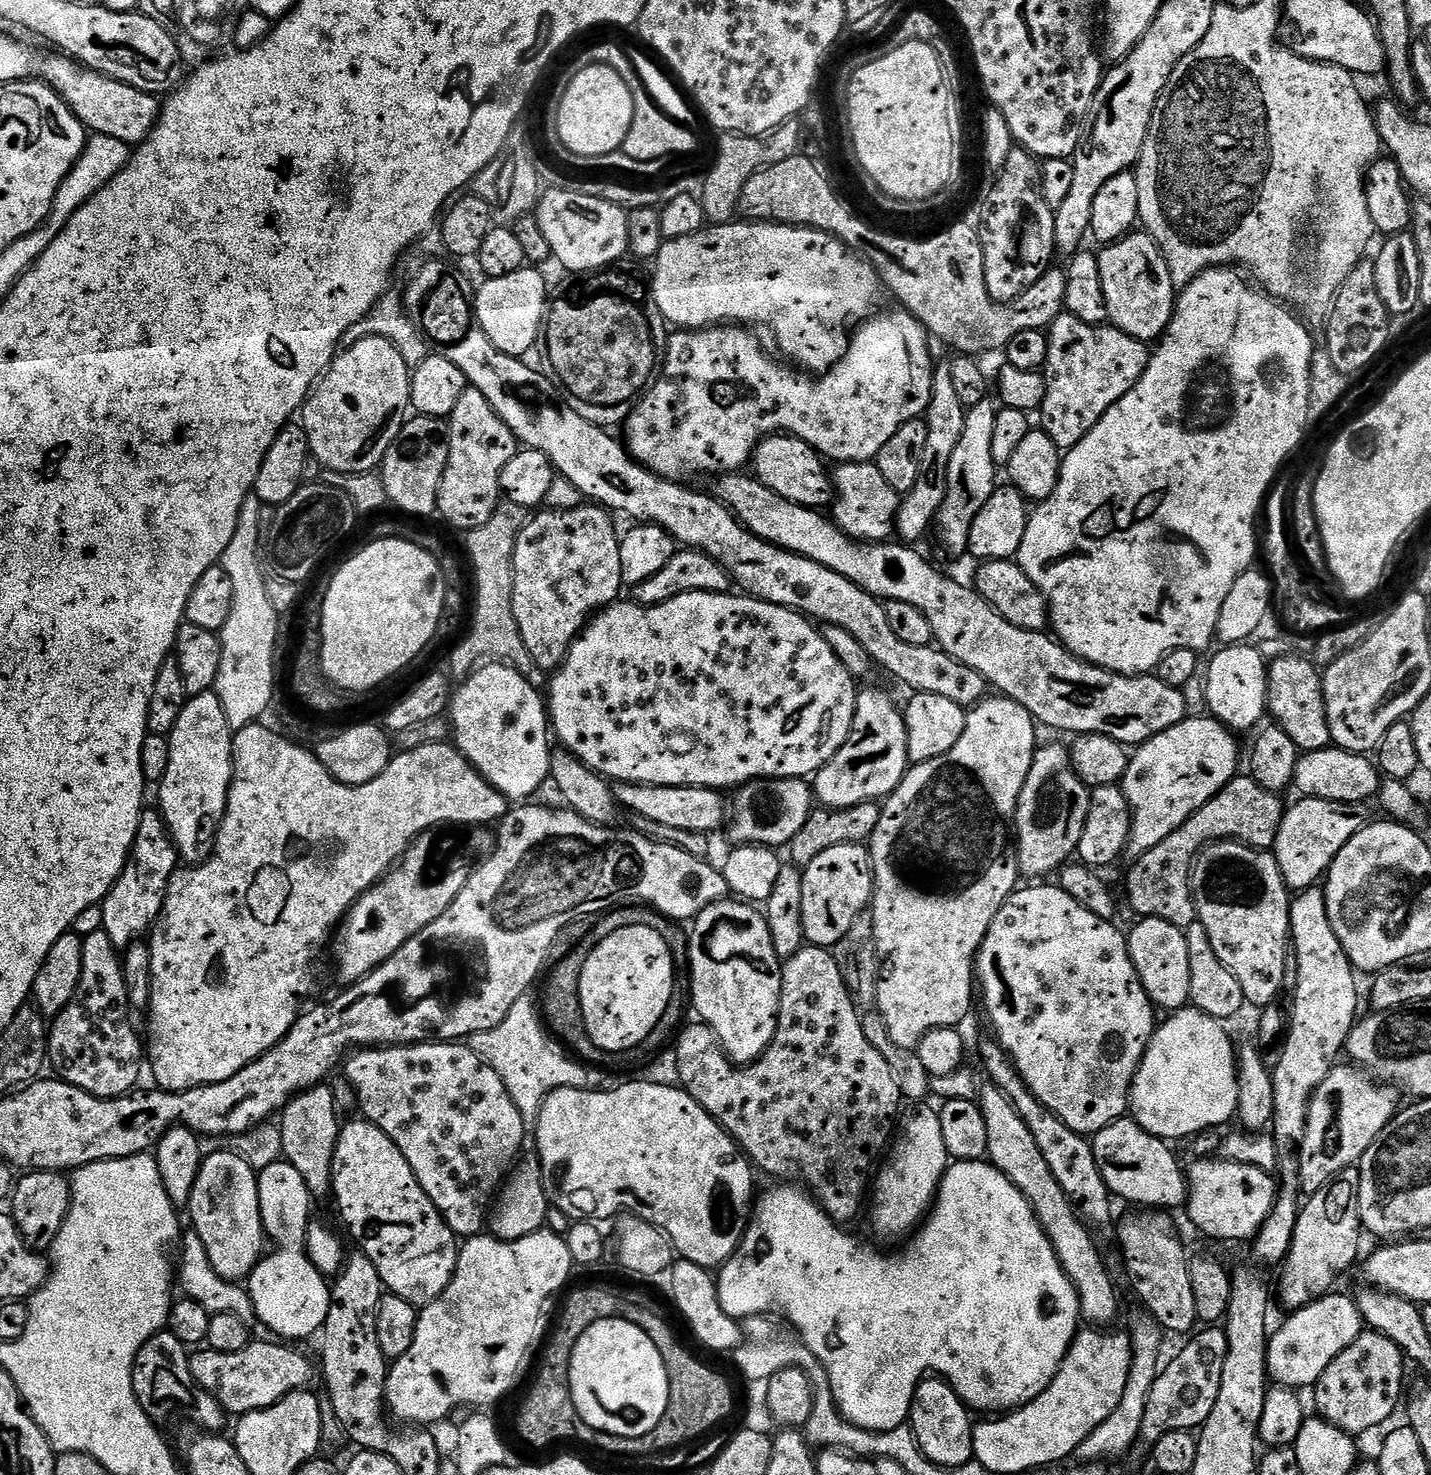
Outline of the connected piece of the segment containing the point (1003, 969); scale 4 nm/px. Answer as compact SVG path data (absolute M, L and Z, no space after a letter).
M1040 882L1037 888L1024 888L1012 893L1008 901L994 914L994 922L990 922L990 930L982 942L980 951L976 953L974 976L978 981L978 988L984 991L984 1008L988 1011L988 1020L992 1023L995 1039L1000 1041L1002 1047L1012 1059L1012 1066L1018 1070L1018 1074L1026 1082L1026 1086L1042 1102L1042 1106L1049 1108L1070 1130L1089 1138L1101 1132L1106 1126L1110 1126L1115 1120L1125 1119L1130 1108L1132 1095L1132 1083L1136 1077L1136 1071L1140 1068L1142 1058L1146 1054L1148 1044L1158 1027L1157 1009L1152 999L1146 994L1142 982L1138 978L1138 970L1134 970L1134 962L1130 958L1127 935L1119 932L1113 921L1098 918L1098 914L1090 914L1086 906L1074 902L1070 894L1066 894L1058 886L1052 888L1048 882Z

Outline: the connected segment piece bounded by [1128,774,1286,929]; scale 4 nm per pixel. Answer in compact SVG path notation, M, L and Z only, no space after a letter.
M1237 774L1226 787L1202 810L1198 810L1170 838L1162 838L1154 850L1146 850L1146 854L1135 857L1131 861L1132 869L1128 872L1128 904L1137 913L1137 917L1162 918L1162 922L1170 922L1174 926L1186 929L1191 924L1197 923L1196 904L1192 901L1192 863L1196 861L1196 856L1207 844L1214 844L1218 840L1235 840L1242 844L1249 844L1252 848L1268 850L1275 845L1278 826L1282 822L1286 811L1286 804L1280 801L1281 797L1274 792L1267 792L1258 782L1252 780L1251 775Z

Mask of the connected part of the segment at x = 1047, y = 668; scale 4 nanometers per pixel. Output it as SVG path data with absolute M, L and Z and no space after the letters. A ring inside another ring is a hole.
M724 474L715 481L714 495L736 515L736 519L748 531L766 542L786 552L805 556L807 560L818 562L838 574L842 578L850 578L862 590L866 590L877 600L893 600L906 602L914 606L914 610L922 610L926 614L926 622L930 622L933 641L940 651L953 656L958 662L970 666L970 670L978 670L989 685L999 695L1026 706L1026 710L1037 725L1057 728L1060 732L1071 734L1102 734L1106 738L1114 738L1125 746L1139 746L1150 738L1162 734L1162 730L1170 730L1170 726L1178 726L1178 722L1186 719L1186 702L1181 689L1166 686L1154 674L1142 676L1123 676L1117 672L1108 672L1085 660L1072 655L1059 640L1044 632L1022 630L1018 626L1010 626L1006 618L992 609L975 590L975 587L959 584L948 576L936 572L936 568L915 547L903 542L861 542L847 536L823 511L814 508L803 508L770 490L758 479L745 474Z

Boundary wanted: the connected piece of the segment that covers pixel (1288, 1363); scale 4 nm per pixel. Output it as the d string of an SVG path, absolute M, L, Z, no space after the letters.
M1336 1295L1322 1296L1305 1308L1295 1309L1289 1315L1292 1317L1269 1335L1268 1374L1273 1385L1293 1390L1311 1389L1318 1378L1322 1378L1326 1366L1365 1331L1366 1325L1355 1299L1351 1295Z

